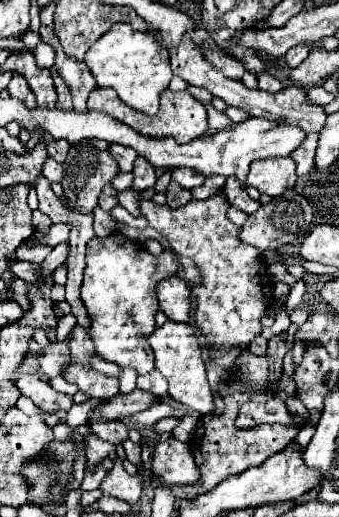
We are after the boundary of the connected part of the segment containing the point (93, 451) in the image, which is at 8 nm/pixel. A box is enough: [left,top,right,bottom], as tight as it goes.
[87,434,115,466]

